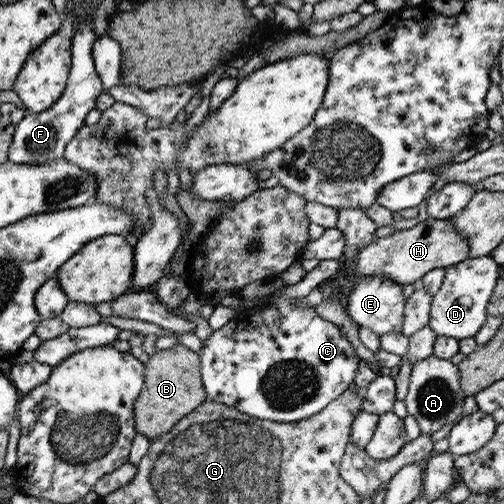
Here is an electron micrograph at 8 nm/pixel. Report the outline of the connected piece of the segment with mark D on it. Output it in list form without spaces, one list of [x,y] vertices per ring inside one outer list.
[[[489,254],[473,259],[464,260],[445,269],[444,282],[432,299],[429,316],[429,327],[436,336],[472,338],[488,318],[486,307],[503,273]]]

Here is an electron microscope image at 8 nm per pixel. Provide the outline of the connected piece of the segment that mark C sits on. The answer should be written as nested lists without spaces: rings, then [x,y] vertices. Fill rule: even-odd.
[[[282,295],[251,315],[236,314],[203,341],[199,357],[207,399],[260,420],[289,423],[314,417],[344,391],[350,391],[361,358],[337,324],[320,318],[314,307],[302,307],[300,300],[300,297]]]

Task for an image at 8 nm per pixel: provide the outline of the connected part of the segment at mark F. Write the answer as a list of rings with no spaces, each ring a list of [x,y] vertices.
[[[93,18],[83,20],[79,26],[74,27],[74,36],[71,46],[71,69],[67,85],[60,98],[50,108],[39,113],[29,113],[22,118],[14,131],[12,144],[8,149],[8,161],[16,165],[46,165],[52,161],[65,157],[66,146],[72,138],[82,130],[84,118],[90,110],[94,110],[98,96],[105,92],[104,86],[92,58],[92,45],[97,39],[93,29]]]

